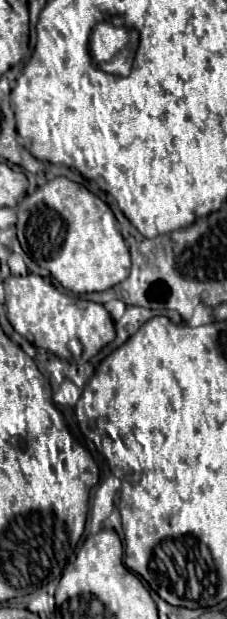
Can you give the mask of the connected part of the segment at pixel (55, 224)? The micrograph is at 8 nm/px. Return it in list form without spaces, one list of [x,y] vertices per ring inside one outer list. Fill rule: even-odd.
[[[55,177],[17,205],[17,239],[23,251],[47,269],[67,291],[93,293],[121,283],[131,269],[119,223],[97,195],[81,191],[67,177]]]

